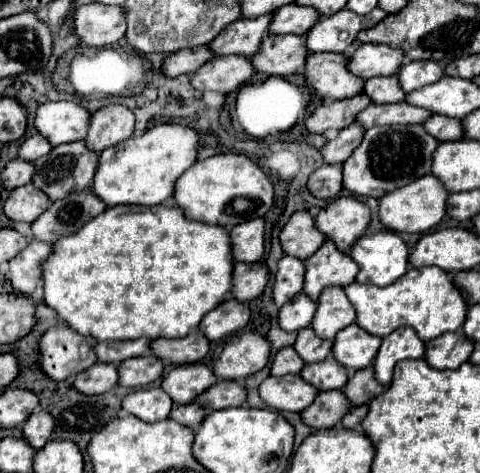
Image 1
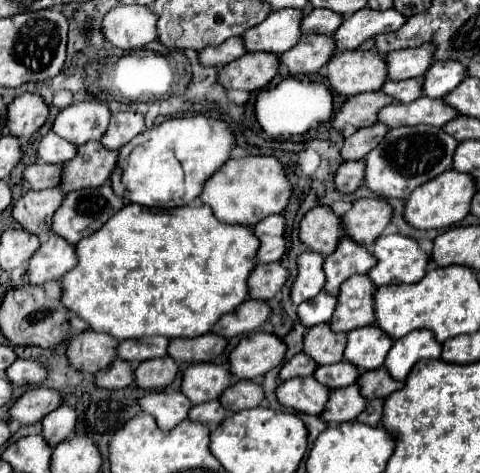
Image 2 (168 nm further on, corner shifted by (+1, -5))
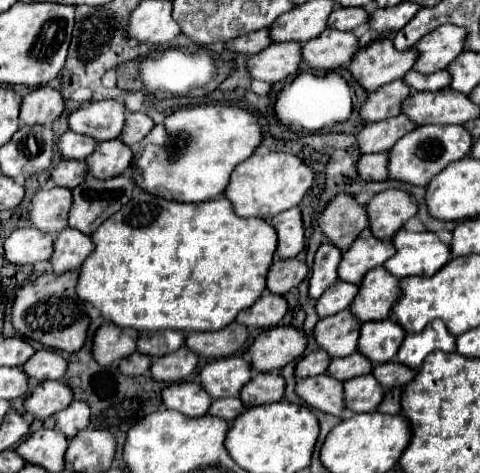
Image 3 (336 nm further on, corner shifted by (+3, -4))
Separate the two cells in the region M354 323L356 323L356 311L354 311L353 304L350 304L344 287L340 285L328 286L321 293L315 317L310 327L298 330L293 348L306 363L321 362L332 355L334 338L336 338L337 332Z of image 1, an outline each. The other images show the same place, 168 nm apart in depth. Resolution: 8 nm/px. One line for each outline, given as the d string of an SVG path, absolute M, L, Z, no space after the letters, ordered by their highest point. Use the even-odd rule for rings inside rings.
M331 285L323 290L318 300L315 317L310 327L315 334L326 340L334 340L337 332L356 323L356 311L350 304L345 289L340 285Z
M313 328L298 330L296 342L293 346L297 355L306 363L325 360L332 355L334 340L326 340L315 334Z

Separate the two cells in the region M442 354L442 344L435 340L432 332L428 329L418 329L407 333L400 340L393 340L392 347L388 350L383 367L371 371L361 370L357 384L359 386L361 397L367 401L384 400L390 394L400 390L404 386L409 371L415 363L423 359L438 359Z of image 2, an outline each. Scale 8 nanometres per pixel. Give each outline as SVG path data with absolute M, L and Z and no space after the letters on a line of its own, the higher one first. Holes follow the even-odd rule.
M418 329L407 333L400 340L393 340L383 367L392 380L405 382L415 363L423 359L438 359L442 354L442 344L435 340L428 329Z
M384 367L373 369L371 371L361 370L357 378L361 397L367 401L384 400L390 394L400 390L404 382L392 380L388 370Z

